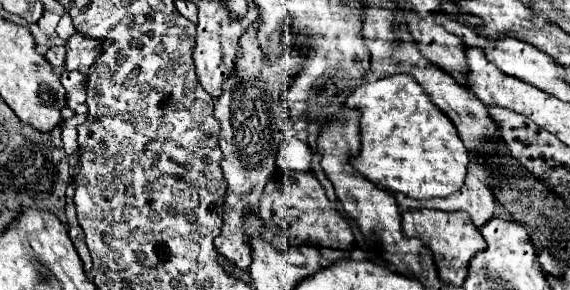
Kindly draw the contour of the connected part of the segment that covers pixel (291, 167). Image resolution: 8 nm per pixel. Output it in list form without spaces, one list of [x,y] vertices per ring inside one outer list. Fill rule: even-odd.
[[[289,138],[281,144],[276,156],[277,169],[280,172],[309,172],[311,170],[313,150],[299,138]]]

